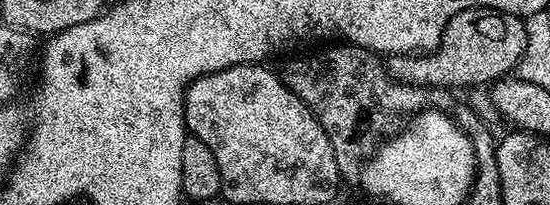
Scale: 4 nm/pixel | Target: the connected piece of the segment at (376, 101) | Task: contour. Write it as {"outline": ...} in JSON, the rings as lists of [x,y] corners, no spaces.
{"outline":[[[332,43],[321,49],[324,49],[321,53],[312,53],[309,57],[294,58],[284,71],[282,70],[282,80],[286,88],[308,105],[309,111],[317,117],[318,123],[325,129],[337,155],[341,178],[355,178],[359,174],[362,162],[376,152],[378,143],[397,132],[401,124],[400,116],[403,113],[414,115],[429,107],[443,106],[444,97],[446,97],[445,90],[431,90],[427,87],[404,85],[396,81],[390,76],[385,62],[368,49],[347,43]]]}

